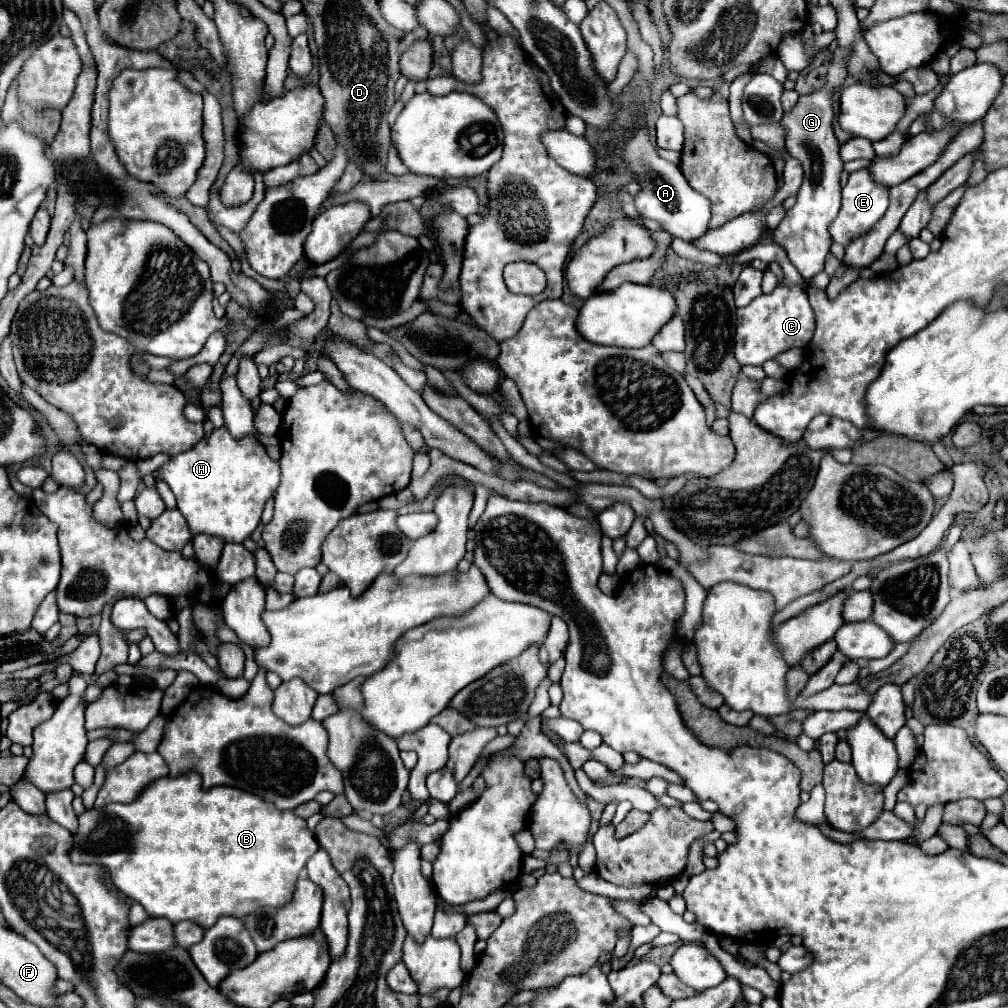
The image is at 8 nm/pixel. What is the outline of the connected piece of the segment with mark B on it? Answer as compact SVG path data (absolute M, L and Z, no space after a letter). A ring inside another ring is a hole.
M188 771L180 777L164 777L158 779L156 783L150 783L148 789L142 791L142 795L134 801L134 803L112 803L106 805L102 809L88 809L84 811L80 817L80 827L78 833L74 835L74 845L70 849L70 859L74 863L96 863L96 865L106 865L112 873L112 881L114 885L132 901L138 901L150 917L166 917L172 923L190 919L196 921L198 925L202 925L204 929L212 927L218 917L222 915L232 915L232 917L246 917L248 913L254 913L260 907L282 907L292 899L294 887L296 887L296 879L300 869L304 869L306 861L318 851L318 841L314 837L314 833L306 827L306 821L298 815L294 815L294 811L280 811L274 805L268 805L268 801L264 801L262 797L256 797L254 793L236 789L236 787L212 787L212 789L202 789L200 785L200 775L196 771Z

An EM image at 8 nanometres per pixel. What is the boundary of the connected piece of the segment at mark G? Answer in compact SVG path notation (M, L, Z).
M842 49L834 51L832 65L828 69L828 85L820 93L810 93L798 99L796 107L782 117L782 125L786 127L786 149L792 157L796 157L802 167L804 175L810 177L810 183L802 183L798 191L796 205L786 213L782 223L774 231L774 241L788 253L788 259L794 263L798 273L804 279L814 277L824 269L824 257L830 251L830 233L828 225L838 215L840 209L840 173L842 173L842 161L838 157L838 141L834 137L832 119L832 91L840 87L846 79L846 65L844 65L846 53Z

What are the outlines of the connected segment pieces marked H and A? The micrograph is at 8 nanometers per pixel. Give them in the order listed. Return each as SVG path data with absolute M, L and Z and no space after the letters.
M224 427L214 429L192 449L172 455L156 473L156 481L164 481L176 495L190 533L206 533L226 543L242 543L252 535L266 501L280 485L280 465L268 457L262 443L256 437L236 441Z
M638 131L628 141L628 145L624 149L624 161L642 185L642 191L636 197L636 209L640 211L640 215L644 219L654 219L654 221L662 223L670 235L680 237L684 241L692 241L708 231L710 215L712 215L708 197L690 189L688 181L680 173L680 169L658 157L658 153L654 151L654 147L650 143L650 137L644 131Z

